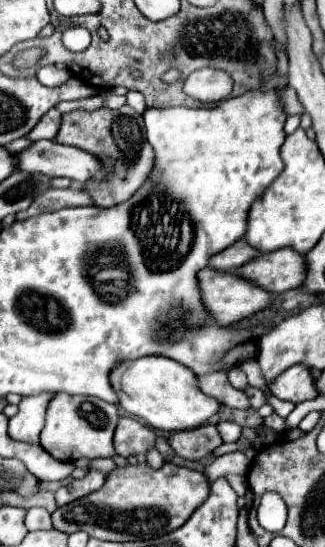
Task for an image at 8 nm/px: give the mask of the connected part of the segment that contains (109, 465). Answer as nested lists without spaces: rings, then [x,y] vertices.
[[[97,458],[90,461],[88,469],[101,470],[107,477],[115,468],[116,464],[111,458]]]

